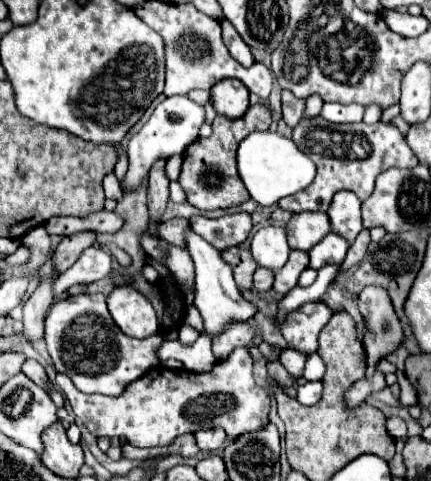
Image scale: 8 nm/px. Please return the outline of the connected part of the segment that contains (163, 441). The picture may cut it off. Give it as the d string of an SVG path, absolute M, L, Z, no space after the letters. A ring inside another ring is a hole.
M236 347L226 359L216 361L208 373L192 373L186 369L152 369L128 385L118 397L82 393L76 389L72 379L62 373L56 375L56 387L68 397L72 411L76 413L76 423L86 425L94 437L126 437L134 447L158 447L170 445L178 435L196 433L200 429L222 427L232 439L264 429L270 423L270 397L266 389L256 385L252 367L254 357L250 349ZM220 407L228 411L202 419L206 409Z

